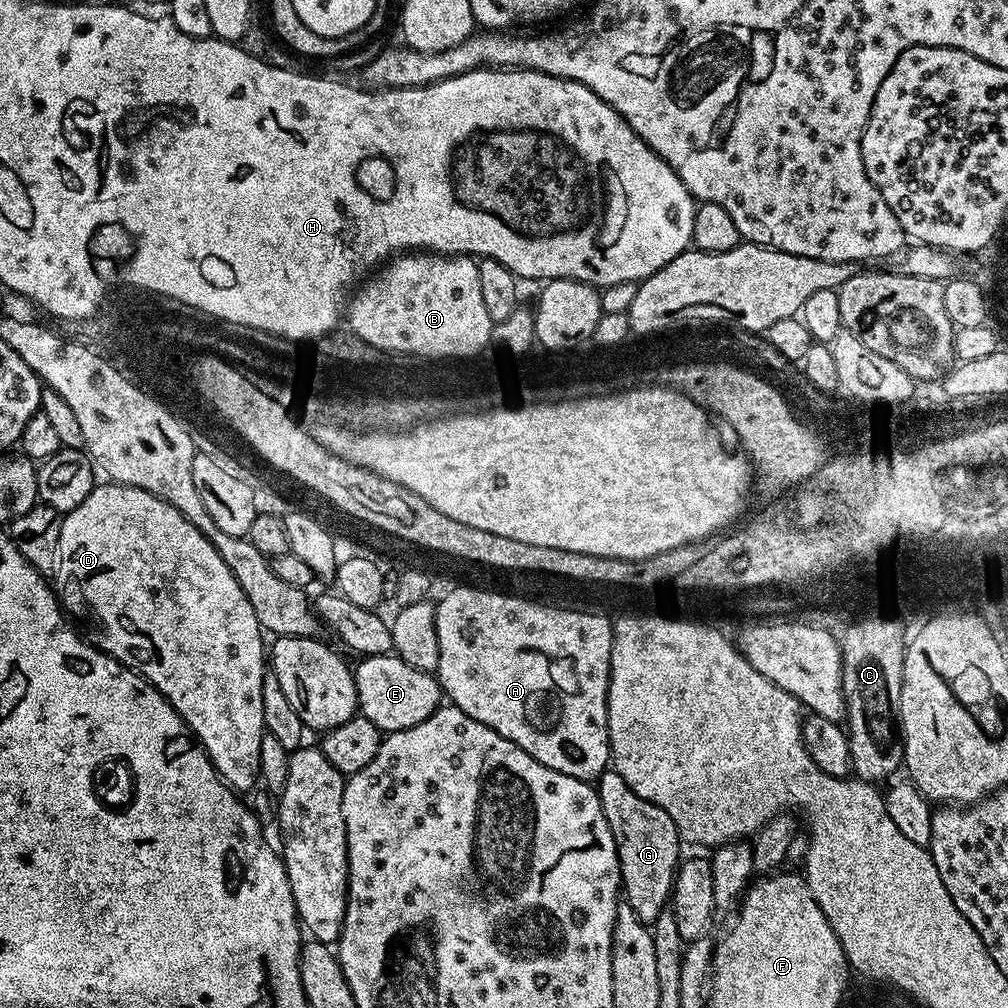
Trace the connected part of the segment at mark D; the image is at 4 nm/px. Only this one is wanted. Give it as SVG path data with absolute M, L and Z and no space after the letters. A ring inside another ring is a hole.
M103 482L104 484L97 483L93 487L89 496L76 507L72 512L63 513L60 521L60 537L58 538L58 559L56 562L56 571L54 573L54 591L59 599L61 608L69 617L77 616L80 620L85 620L88 624L93 624L96 629L93 630L92 636L95 647L99 649L103 655L113 656L120 664L126 665L132 672L137 672L141 678L150 681L160 693L163 694L167 700L174 706L174 710L178 715L188 723L188 728L192 732L193 737L198 741L204 753L208 755L209 760L212 761L213 766L216 768L216 773L220 775L220 779L228 785L229 788L235 790L237 793L244 794L247 788L249 790L257 787L260 780L260 751L262 750L262 738L266 735L264 731L264 719L262 718L262 682L264 681L264 673L266 671L266 639L265 633L262 631L258 618L254 614L254 606L250 606L250 598L246 598L246 594L242 590L242 586L238 586L238 578L234 578L234 574L230 574L230 566L226 566L226 562L222 562L222 554L218 554L216 547L212 542L203 536L199 530L192 525L183 514L180 513L174 506L170 506L162 498L158 498L154 494L150 494L141 488L134 486L126 486L125 484L117 484L115 482Z

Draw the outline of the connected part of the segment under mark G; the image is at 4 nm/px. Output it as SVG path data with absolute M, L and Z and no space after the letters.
M605 770L598 777L598 791L602 814L610 826L612 837L616 843L616 853L620 859L623 899L630 906L630 910L634 910L634 914L638 914L638 918L643 924L655 925L658 914L669 903L672 895L672 881L676 879L676 869L682 860L682 855L680 856L682 841L674 826L674 818L670 818L670 814L666 814L666 810L654 806L654 802L646 802L646 798L638 798L638 794L634 794L634 790L630 790L630 786L626 786L626 782L622 782L622 774L618 774L614 770Z

